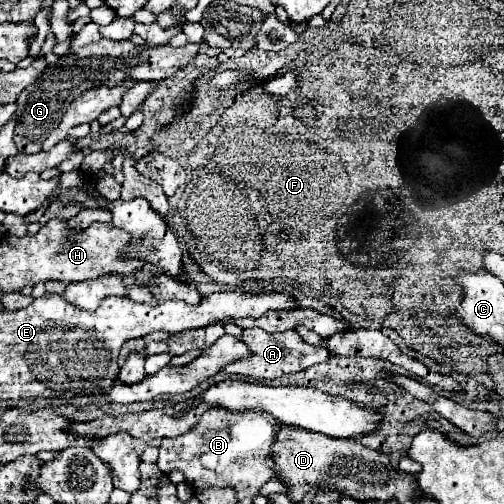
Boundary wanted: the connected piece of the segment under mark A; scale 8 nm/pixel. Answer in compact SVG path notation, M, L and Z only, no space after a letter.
M252 328L252 330L244 330L242 332L242 342L250 348L252 356L226 365L223 368L225 372L242 374L242 376L248 376L248 378L268 378L268 380L274 380L274 378L280 378L284 374L306 370L308 366L314 366L314 364L324 362L328 358L328 350L324 346L310 346L310 344L306 344L296 330L286 330L286 332L270 334L270 332L264 332L260 328Z

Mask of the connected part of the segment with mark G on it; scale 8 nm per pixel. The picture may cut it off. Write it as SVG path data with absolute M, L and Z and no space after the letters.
M98 40L82 46L74 56L62 56L60 62L48 66L42 76L28 86L20 98L16 100L16 132L14 142L20 152L40 152L42 142L50 136L50 132L60 124L68 104L84 94L90 88L98 88L100 84L124 84L126 78L136 82L152 82L158 84L162 78L168 78L176 70L184 68L190 58L198 52L200 44L186 44L184 48L172 48L170 44L164 46L136 46L130 40Z

